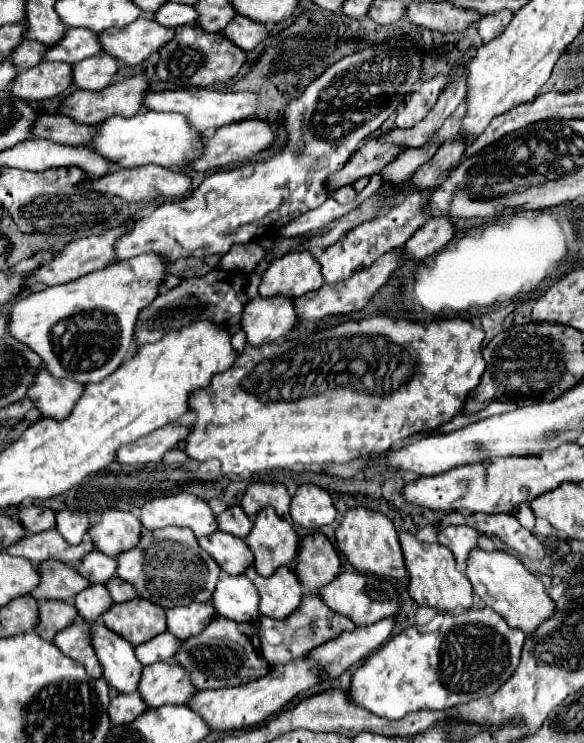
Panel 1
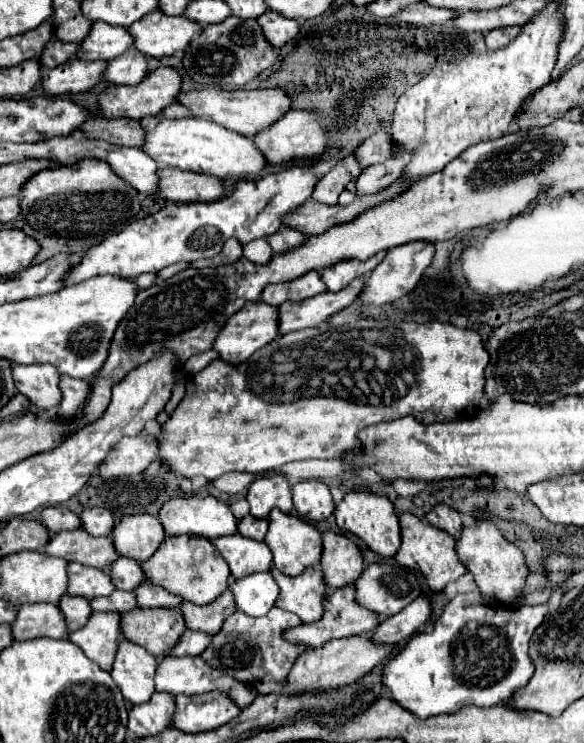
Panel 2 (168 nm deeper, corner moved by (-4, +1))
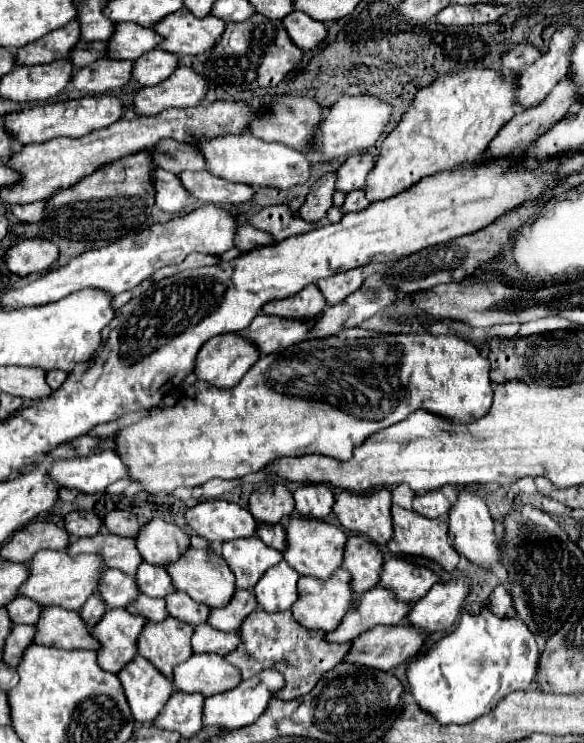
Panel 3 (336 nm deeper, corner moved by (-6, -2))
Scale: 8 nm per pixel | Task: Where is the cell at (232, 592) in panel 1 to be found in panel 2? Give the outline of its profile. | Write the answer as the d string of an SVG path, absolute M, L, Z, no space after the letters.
M256 572L236 580L230 590L234 592L238 610L246 612L248 616L264 616L280 594L280 588L270 572Z

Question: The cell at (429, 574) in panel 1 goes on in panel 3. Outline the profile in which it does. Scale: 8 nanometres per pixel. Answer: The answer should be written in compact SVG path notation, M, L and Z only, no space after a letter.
M398 505L392 507L392 521L394 521L394 539L388 543L388 549L398 557L424 557L438 563L444 571L454 573L460 561L460 555L450 547L448 541L448 523L440 519L426 519L416 511L402 509Z

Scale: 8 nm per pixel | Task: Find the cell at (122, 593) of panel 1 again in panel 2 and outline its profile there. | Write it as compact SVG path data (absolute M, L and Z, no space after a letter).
M142 584L134 590L140 608L180 608L184 598L160 588L158 584Z

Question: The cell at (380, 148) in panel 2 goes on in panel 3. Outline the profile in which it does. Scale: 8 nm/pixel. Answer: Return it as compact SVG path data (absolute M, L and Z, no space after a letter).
M368 151L350 155L344 161L344 165L338 169L336 191L348 193L348 191L354 191L354 189L362 189L368 173L374 169L374 163L376 163L376 157Z

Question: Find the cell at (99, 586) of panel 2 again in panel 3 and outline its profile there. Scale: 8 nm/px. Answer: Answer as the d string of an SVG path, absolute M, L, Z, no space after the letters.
M104 569L100 577L102 579L96 585L96 593L110 609L126 607L126 603L130 603L130 599L138 595L138 587L134 587L132 575L124 575L118 569Z

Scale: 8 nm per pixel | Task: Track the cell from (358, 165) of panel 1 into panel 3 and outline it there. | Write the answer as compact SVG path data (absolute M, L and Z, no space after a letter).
M326 173L322 175L306 195L306 203L300 207L302 217L310 221L322 221L332 207L332 195L336 191L336 173Z

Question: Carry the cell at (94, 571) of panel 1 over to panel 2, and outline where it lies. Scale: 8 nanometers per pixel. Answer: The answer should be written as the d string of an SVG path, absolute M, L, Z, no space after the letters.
M118 558L116 564L112 564L112 568L110 568L110 576L118 590L128 590L128 592L132 592L140 584L148 582L140 562L136 562L132 558Z

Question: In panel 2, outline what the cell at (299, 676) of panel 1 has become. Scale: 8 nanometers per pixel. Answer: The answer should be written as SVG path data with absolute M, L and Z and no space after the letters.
M370 634L362 636L348 636L340 640L332 640L320 648L306 650L294 664L288 676L288 688L292 692L304 692L310 688L338 688L342 684L352 684L366 676L374 666L390 658L394 646L392 644L376 644L372 642Z

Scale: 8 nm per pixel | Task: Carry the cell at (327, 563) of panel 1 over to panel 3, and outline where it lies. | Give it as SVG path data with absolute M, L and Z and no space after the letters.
M352 535L344 545L342 569L346 569L352 575L350 589L356 599L364 591L376 587L382 569L382 553L362 535Z

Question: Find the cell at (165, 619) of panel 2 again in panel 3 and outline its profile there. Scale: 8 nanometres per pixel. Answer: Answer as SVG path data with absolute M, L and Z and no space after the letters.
M168 617L158 623L146 621L142 633L138 635L136 649L148 661L152 661L158 671L170 677L172 667L186 661L192 655L190 647L192 631L194 631L192 625L182 623L174 617Z

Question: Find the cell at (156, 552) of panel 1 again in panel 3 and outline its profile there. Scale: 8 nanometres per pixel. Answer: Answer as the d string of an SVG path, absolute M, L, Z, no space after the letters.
M190 547L176 561L166 563L164 569L168 571L176 591L184 591L194 601L204 603L208 607L224 607L232 599L232 595L236 591L236 587L234 587L234 573L230 571L228 563L218 553L214 553L212 549Z

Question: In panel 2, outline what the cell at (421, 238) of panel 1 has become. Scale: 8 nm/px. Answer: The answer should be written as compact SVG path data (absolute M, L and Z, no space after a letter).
M424 242L402 244L400 248L388 250L388 254L374 268L374 272L364 278L364 288L362 288L360 296L358 296L358 300L364 302L364 304L374 304L374 306L392 304L394 300L398 300L404 294L408 294L410 290L414 290L414 286L418 284L422 272L432 262L432 256L434 256L434 244L424 244Z

